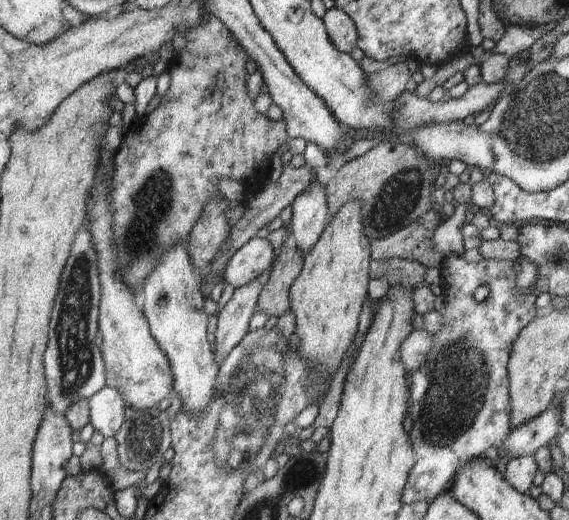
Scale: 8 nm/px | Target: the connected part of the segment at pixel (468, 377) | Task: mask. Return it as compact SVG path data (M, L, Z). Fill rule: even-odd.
M450 254L442 261L440 267L440 281L441 287L444 287L445 307L440 311L440 317L443 321L441 328L435 333L431 334L431 344L428 353L425 357L425 362L414 371L407 373L408 379L408 395L407 395L407 415L412 421L412 429L407 433L408 437L411 438L411 448L415 455L415 462L410 468L408 479L404 484L401 493L401 503L409 504L420 500L427 501L428 503L433 500L438 494L441 494L448 481L450 481L455 469L463 463L466 463L470 458L478 458L482 455L483 451L488 449L498 450L502 445L503 441L508 437L510 430L513 428L510 423L509 413L509 395L508 395L508 378L507 378L507 367L506 363L509 358L510 348L512 347L513 341L516 336L520 333L520 330L531 320L534 319L535 308L532 291L534 287L528 292L521 292L516 287L515 282L515 271L513 270L514 260L491 260L490 258L482 258L475 262L467 262L464 258L456 254Z

